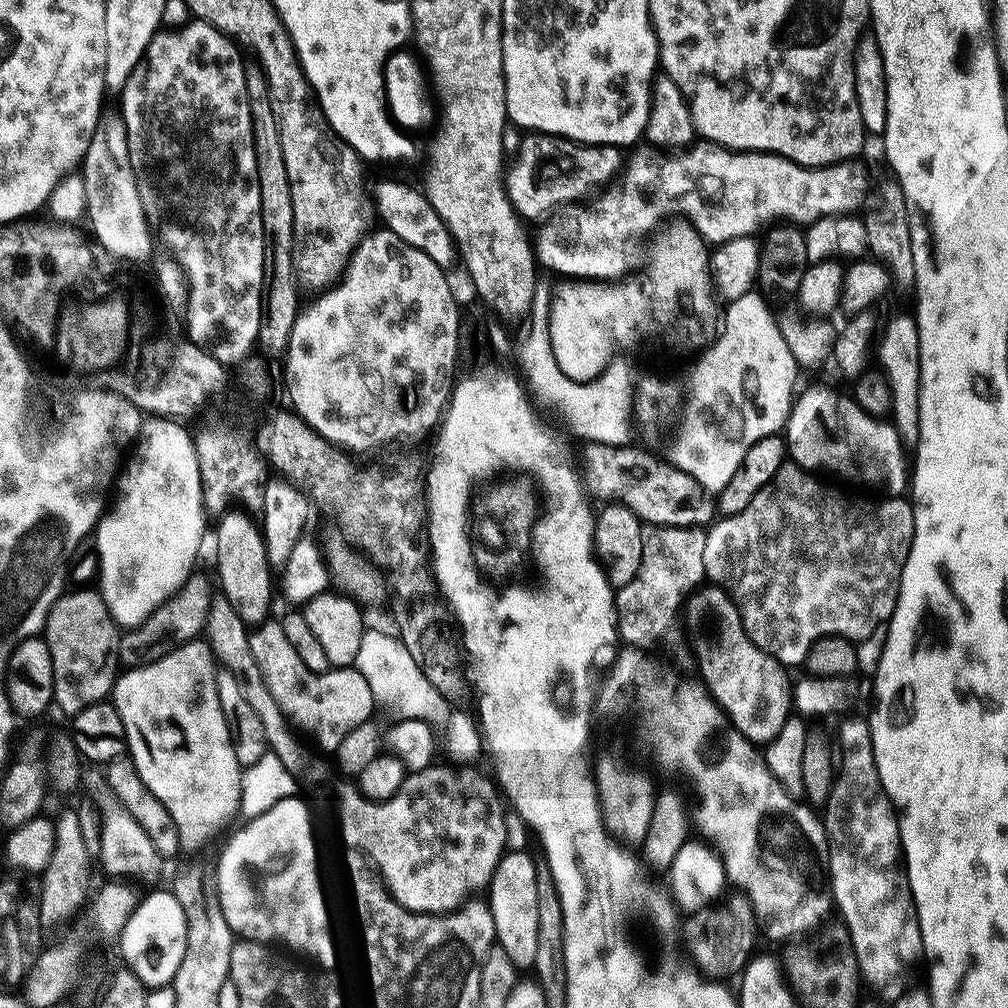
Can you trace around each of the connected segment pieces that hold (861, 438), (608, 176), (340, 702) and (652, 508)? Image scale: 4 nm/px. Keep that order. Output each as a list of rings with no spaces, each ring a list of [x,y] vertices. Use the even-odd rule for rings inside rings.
[[[810,388],[806,392],[801,391],[799,395],[795,397],[794,403],[792,405],[792,413],[788,416],[788,422],[786,425],[786,443],[788,445],[789,457],[795,463],[799,464],[802,468],[807,468],[809,470],[819,470],[821,473],[833,472],[836,476],[841,476],[844,480],[853,480],[856,484],[873,484],[877,488],[877,493],[887,494],[889,497],[896,498],[901,495],[900,492],[909,487],[910,484],[910,464],[904,461],[904,451],[906,451],[905,445],[902,443],[900,436],[896,433],[896,425],[889,422],[887,419],[872,416],[866,410],[862,410],[857,406],[856,401],[852,399],[851,395],[845,394],[844,396],[840,392],[835,392],[832,388]]]
[[[543,134],[525,137],[520,144],[520,158],[507,169],[506,187],[512,207],[528,222],[543,221],[543,216],[554,211],[559,204],[583,201],[580,199],[590,195],[595,188],[611,185],[616,171],[618,176],[626,160],[625,154],[620,153],[623,151],[611,144],[577,144],[565,136]]]
[[[269,618],[253,627],[248,633],[248,642],[250,654],[254,654],[254,662],[258,662],[258,670],[262,670],[262,678],[270,694],[274,694],[274,702],[278,702],[282,714],[305,737],[313,736],[330,754],[342,746],[343,739],[355,727],[373,719],[372,708],[377,707],[377,702],[370,690],[370,682],[366,682],[358,669],[353,666],[329,667],[326,672],[310,671],[306,662],[298,658],[298,650],[290,646],[286,630],[279,619]]]
[[[617,446],[610,452],[614,472],[614,502],[627,505],[645,525],[667,526],[669,528],[694,528],[708,526],[717,519],[718,504],[690,474],[669,462],[659,460],[640,448]]]

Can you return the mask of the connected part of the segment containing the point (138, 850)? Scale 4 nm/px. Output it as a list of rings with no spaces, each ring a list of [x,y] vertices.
[[[85,767],[82,772],[82,788],[83,784],[89,798],[96,803],[96,812],[100,815],[100,864],[109,872],[108,876],[129,878],[134,882],[142,880],[146,884],[154,883],[166,864],[165,857],[160,855],[146,830],[138,826],[130,810],[126,810],[126,806],[122,806],[122,802],[112,793],[107,775],[99,767]]]

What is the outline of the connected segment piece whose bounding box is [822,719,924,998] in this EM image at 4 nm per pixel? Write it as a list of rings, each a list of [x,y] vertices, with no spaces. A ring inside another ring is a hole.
[[[867,719],[844,720],[840,724],[838,740],[838,771],[830,790],[830,798],[822,808],[824,829],[828,835],[828,875],[832,877],[832,899],[835,911],[840,911],[848,927],[847,939],[860,967],[861,977],[868,980],[889,998],[901,996],[909,983],[908,975],[924,956],[922,930],[916,913],[916,903],[910,890],[904,866],[904,849],[900,847],[900,821],[878,778],[874,762],[872,725]]]

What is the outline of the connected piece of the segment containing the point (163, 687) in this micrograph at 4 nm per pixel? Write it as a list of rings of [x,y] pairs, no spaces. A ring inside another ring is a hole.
[[[197,638],[186,642],[182,646],[178,646],[174,650],[170,650],[162,658],[158,658],[149,664],[143,664],[137,668],[128,668],[121,671],[117,675],[115,684],[112,685],[110,693],[110,702],[116,707],[116,713],[120,716],[120,721],[124,727],[124,739],[126,741],[126,752],[130,757],[132,764],[136,768],[140,780],[150,790],[150,794],[157,802],[167,810],[170,818],[174,822],[174,826],[178,830],[178,838],[181,845],[188,844],[204,844],[223,824],[228,824],[232,820],[232,815],[235,817],[240,810],[240,774],[242,767],[236,757],[236,752],[233,748],[233,741],[229,735],[228,722],[224,717],[223,710],[220,705],[211,700],[208,701],[204,697],[204,692],[200,689],[200,684],[211,685],[214,680],[214,657],[212,648],[208,644],[207,639]]]

